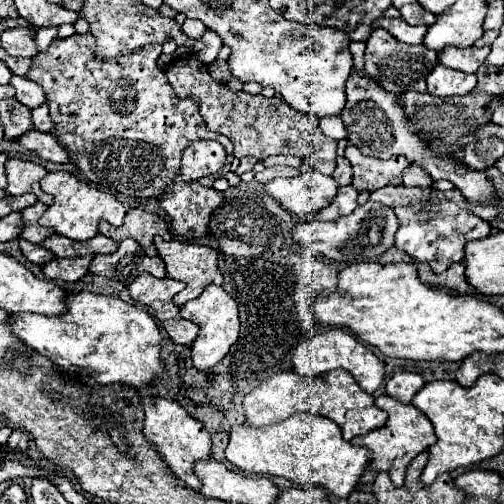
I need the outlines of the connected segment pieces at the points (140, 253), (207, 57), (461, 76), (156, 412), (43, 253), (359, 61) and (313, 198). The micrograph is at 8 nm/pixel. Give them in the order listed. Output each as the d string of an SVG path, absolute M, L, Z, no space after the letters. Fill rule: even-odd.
M122 240L112 254L96 254L90 264L90 274L98 274L122 284L130 284L142 272L150 272L156 278L166 276L164 262L158 256L148 256L136 240Z
M208 28L200 38L194 40L192 52L196 54L196 58L198 58L204 66L210 66L210 64L216 60L216 56L218 56L222 44L224 44L224 42L220 40L220 36L216 36L216 32L212 32L212 30Z
M438 64L426 78L426 84L428 92L434 96L454 96L454 94L462 96L476 86L476 74L456 72Z
M144 396L140 400L142 408L144 408L144 428L142 428L142 434L144 438L154 444L158 456L168 464L168 468L180 478L186 482L188 488L192 490L200 490L200 480L194 476L192 472L192 464L200 458L210 458L210 448L212 448L212 442L210 442L210 434L204 430L204 426L194 420L178 402L174 400L166 400L166 398L160 398L160 396Z
M20 240L20 250L22 250L24 258L30 260L32 264L44 266L44 264L48 264L50 260L54 260L54 254L48 252L48 250L46 250L44 246L40 246L40 244L30 244L30 242L26 242L26 240Z
M363 41L350 42L349 50L353 56L353 69L363 69L365 49L366 43Z
M312 170L296 178L274 178L264 184L264 194L292 214L312 216L332 202L336 188L338 184L332 176Z

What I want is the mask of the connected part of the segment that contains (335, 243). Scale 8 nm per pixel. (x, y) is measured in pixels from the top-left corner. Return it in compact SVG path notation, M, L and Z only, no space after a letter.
M368 200L358 206L350 216L342 216L334 222L306 220L294 226L294 240L300 242L306 250L318 252L328 260L336 262L370 262L382 256L388 248L394 246L394 234L398 230L398 220L392 208Z

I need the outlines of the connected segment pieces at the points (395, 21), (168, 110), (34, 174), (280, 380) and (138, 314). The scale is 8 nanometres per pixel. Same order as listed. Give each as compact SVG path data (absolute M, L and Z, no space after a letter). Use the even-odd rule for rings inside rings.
M382 18L382 20L376 20L374 26L388 30L394 38L398 38L406 44L422 44L426 30L428 30L426 26L410 26L402 18Z
M88 32L88 34L74 34L74 36L70 36L70 38L62 38L62 40L56 38L56 40L52 40L52 44L48 46L46 52L40 52L40 54L34 56L34 64L32 64L30 72L28 72L28 78L34 80L36 84L40 84L40 86L44 88L46 104L50 106L50 116L52 116L52 122L54 122L54 130L52 130L52 134L56 136L56 140L60 142L60 146L64 146L64 148L70 152L70 160L72 160L72 164L80 170L82 180L86 180L86 182L90 182L90 184L102 188L102 190L108 192L108 194L118 192L118 194L122 194L122 196L160 198L160 196L164 194L164 190L174 182L174 178L176 178L178 172L180 172L180 158L182 158L182 152L184 152L192 142L196 142L196 140L204 140L204 138L206 138L206 140L218 140L218 142L226 148L228 160L226 160L224 168L222 168L218 174L214 174L214 176L206 176L206 178L201 178L198 182L200 182L202 186L206 186L206 188L212 188L212 184L214 184L216 178L228 174L230 164L232 164L232 160L234 160L234 154L232 154L232 142L230 142L226 136L220 136L220 134L214 134L214 132L208 130L204 118L202 118L200 112L198 112L198 106L196 106L192 100L180 100L180 98L174 94L172 86L170 86L170 84L166 82L166 78L164 78L164 70L160 70L160 68L156 66L156 60L158 60L158 56L162 54L162 46L160 46L160 44L144 46L144 48L140 48L140 50L136 50L136 52L132 52L132 54L126 54L126 56L114 60L114 62L100 62L100 60L96 60L96 58L94 58L94 46L96 46L96 44L94 44L94 36L92 36L90 32Z
M8 160L6 164L6 176L8 176L8 186L6 186L6 194L18 196L18 194L26 194L32 192L40 202L44 204L52 204L52 196L48 196L46 192L42 192L40 188L40 180L48 170L40 164L34 162L24 162L24 160Z
M332 370L316 378L300 376L298 372L278 372L244 396L244 416L250 426L276 424L298 412L320 414L334 420L340 426L344 440L368 434L386 422L386 412L374 404L374 396L364 392L346 370Z
M92 292L70 294L68 312L64 316L48 318L38 314L14 314L12 332L56 366L92 376L98 384L146 388L164 372L164 362L160 360L162 336L154 318L144 308L126 304L118 296Z

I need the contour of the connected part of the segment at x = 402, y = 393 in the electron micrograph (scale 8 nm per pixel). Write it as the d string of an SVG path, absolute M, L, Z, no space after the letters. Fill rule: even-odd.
M398 372L386 382L386 394L408 404L424 386L424 378L418 372Z

